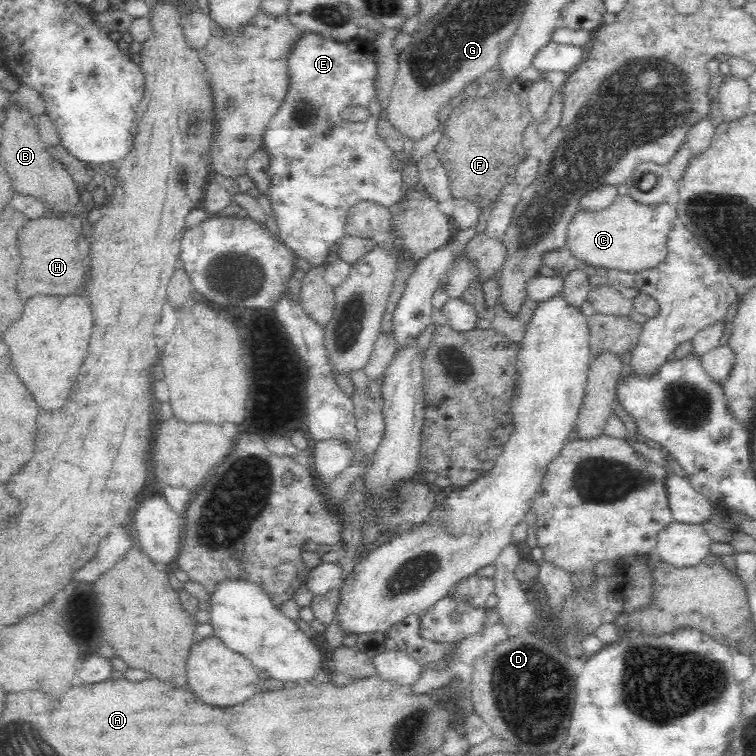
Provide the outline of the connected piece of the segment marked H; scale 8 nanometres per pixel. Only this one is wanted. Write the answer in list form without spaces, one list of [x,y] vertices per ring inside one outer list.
[[[53,216],[30,220],[18,234],[18,246],[22,252],[22,266],[18,272],[18,296],[22,300],[36,294],[54,294],[66,296],[74,294],[86,274],[86,266],[82,264],[82,256],[76,248],[76,232],[62,228],[62,218]]]

